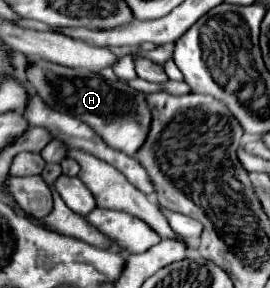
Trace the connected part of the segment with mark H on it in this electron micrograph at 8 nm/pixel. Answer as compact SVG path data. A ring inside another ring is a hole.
M31 58L27 64L25 76L39 94L39 98L57 112L71 114L85 122L97 136L101 136L111 148L121 150L129 156L135 156L143 138L147 138L147 130L151 124L151 114L145 102L145 96L131 86L123 86L121 82L105 80L101 74L87 74L85 70L71 70L41 58Z

